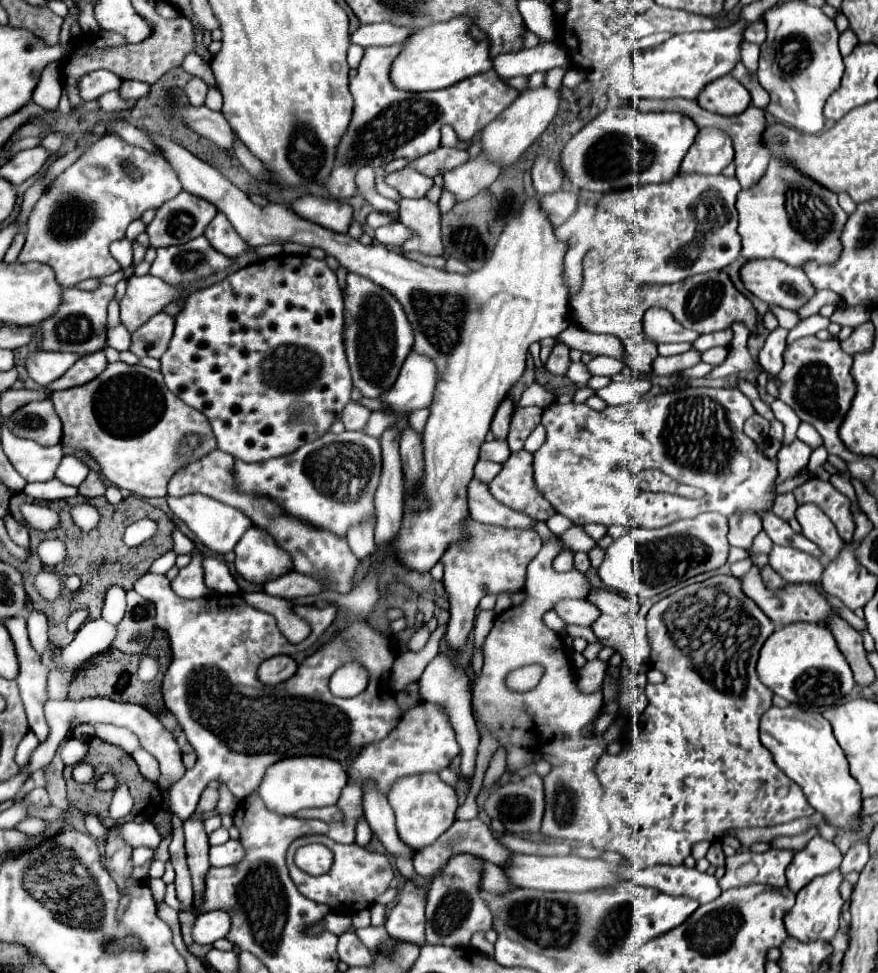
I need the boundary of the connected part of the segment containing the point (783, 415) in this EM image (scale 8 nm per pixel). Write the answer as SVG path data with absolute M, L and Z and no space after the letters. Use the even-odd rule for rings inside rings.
M774 400L772 404L772 412L774 416L778 418L784 424L784 440L782 440L782 446L788 446L796 440L796 432L801 422L796 412L792 410L788 404L784 404L782 400Z

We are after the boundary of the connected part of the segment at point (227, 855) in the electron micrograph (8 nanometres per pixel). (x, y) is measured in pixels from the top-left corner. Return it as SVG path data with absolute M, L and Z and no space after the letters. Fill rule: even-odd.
M228 840L226 844L210 848L212 866L218 866L218 868L232 866L232 864L240 862L240 858L244 858L244 848L242 848L240 840Z

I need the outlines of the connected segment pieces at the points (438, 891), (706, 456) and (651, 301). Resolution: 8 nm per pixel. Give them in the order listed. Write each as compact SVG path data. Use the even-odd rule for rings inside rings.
M458 854L450 858L442 874L438 874L430 886L426 902L426 942L442 946L468 946L470 938L478 930L492 928L492 912L480 898L484 860L472 854Z
M686 388L680 392L660 394L648 402L624 404L618 408L610 408L606 414L588 408L586 404L558 404L554 402L542 414L542 426L546 428L546 442L534 452L534 482L540 494L554 506L558 514L564 514L574 524L604 524L604 526L624 526L624 528L662 528L676 520L690 518L702 512L720 512L730 516L740 510L756 510L762 518L764 530L774 544L780 546L794 546L804 550L812 556L822 556L816 544L808 542L802 534L796 534L790 524L778 518L770 510L774 498L774 480L778 476L776 464L758 452L752 438L748 438L742 430L744 422L756 414L750 398L746 398L736 388ZM654 468L670 478L678 480L680 484L696 486L706 492L702 508L686 508L681 511L677 507L679 500L686 501L683 497L672 492L648 492L638 486L636 472Z
M590 250L584 256L584 282L578 296L570 302L570 318L584 330L596 334L614 334L626 346L626 358L623 362L632 370L650 374L650 364L658 356L657 345L648 342L642 332L642 316L650 306L662 306L674 314L674 318L698 334L710 334L716 330L732 328L734 322L742 322L754 336L758 334L760 316L752 302L736 290L730 276L722 270L698 274L676 284L658 284L658 286L636 286L622 272L614 272L604 264L596 264L596 250Z

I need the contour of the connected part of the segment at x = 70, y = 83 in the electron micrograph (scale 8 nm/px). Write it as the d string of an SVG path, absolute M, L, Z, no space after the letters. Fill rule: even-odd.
M176 18L176 20L160 20L160 24L154 26L154 32L140 44L126 44L122 48L114 48L114 50L106 50L100 52L94 48L94 36L88 36L88 44L76 44L72 50L72 74L64 74L64 82L68 86L68 94L70 94L70 104L78 106L82 104L82 98L78 96L76 90L76 82L82 74L98 70L92 66L110 66L106 70L112 70L114 74L118 74L124 80L140 80L146 84L154 84L162 74L166 74L168 70L182 66L184 56L196 52L196 42L194 42L194 28L186 18Z

